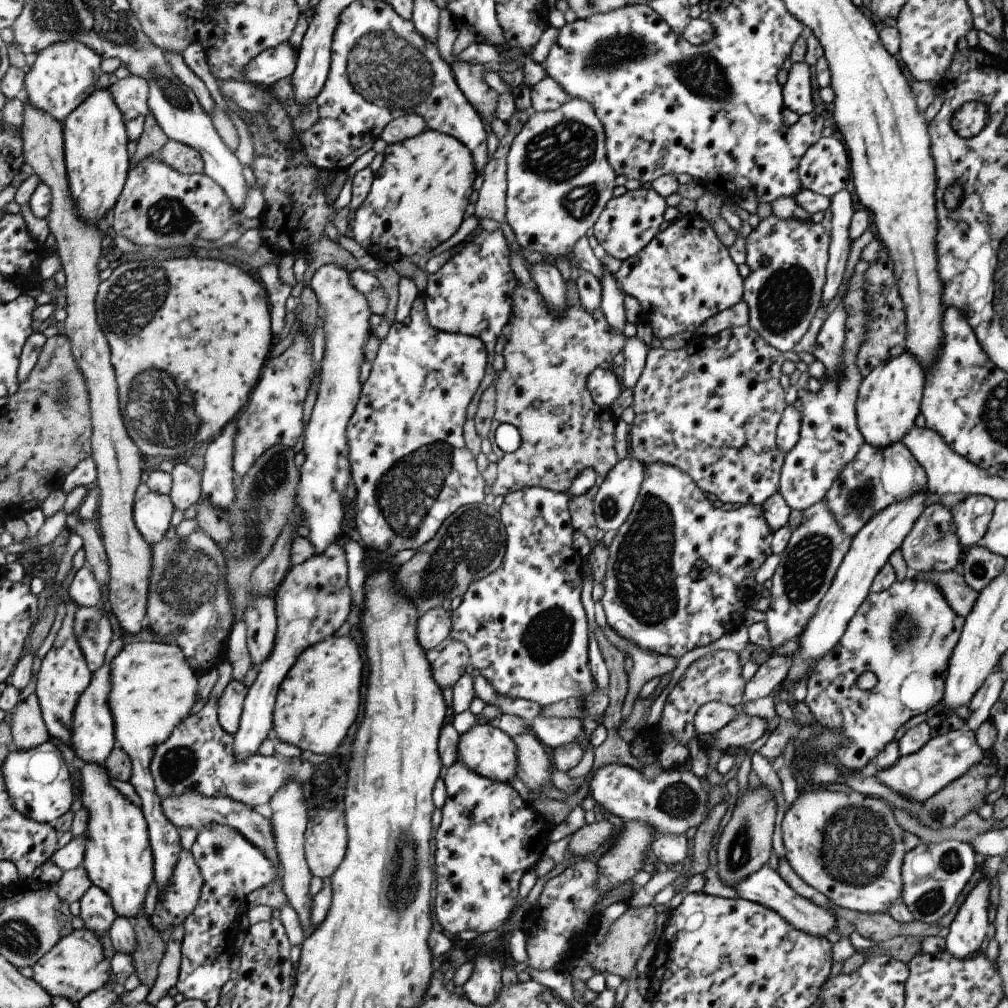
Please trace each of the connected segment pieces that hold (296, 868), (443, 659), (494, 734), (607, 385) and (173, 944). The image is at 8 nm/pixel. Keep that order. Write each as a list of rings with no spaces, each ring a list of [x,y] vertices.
[[[290,780],[272,796],[270,808],[272,809],[272,830],[274,830],[274,840],[276,840],[276,852],[282,872],[282,885],[284,894],[288,898],[288,904],[298,912],[300,927],[304,930],[304,936],[307,939],[315,929],[310,922],[310,910],[312,908],[313,896],[310,896],[310,882],[313,874],[310,872],[305,857],[305,840],[304,834],[308,828],[310,817],[309,810],[304,802],[304,790],[298,780]]]
[[[450,640],[446,647],[439,652],[438,658],[431,663],[432,676],[441,689],[454,686],[466,672],[470,660],[468,647],[464,642]]]
[[[477,722],[468,732],[459,735],[456,760],[460,764],[464,764],[476,774],[481,774],[490,780],[496,780],[496,782],[508,784],[517,777],[518,753],[516,752],[516,744],[514,744],[512,737],[508,736],[501,728],[494,727],[488,722],[484,724]]]
[[[595,368],[590,372],[586,386],[597,405],[609,407],[622,394],[618,378],[611,370]]]
[[[184,926],[176,927],[172,933],[161,933],[162,940],[166,942],[166,952],[159,964],[158,976],[154,986],[146,997],[146,1004],[155,1006],[163,997],[168,995],[168,990],[177,983],[181,964],[181,942],[184,937]]]

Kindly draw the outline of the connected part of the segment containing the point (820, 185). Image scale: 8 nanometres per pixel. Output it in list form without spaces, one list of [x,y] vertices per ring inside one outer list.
[[[821,136],[804,153],[798,166],[804,189],[832,198],[851,180],[850,157],[839,136]]]

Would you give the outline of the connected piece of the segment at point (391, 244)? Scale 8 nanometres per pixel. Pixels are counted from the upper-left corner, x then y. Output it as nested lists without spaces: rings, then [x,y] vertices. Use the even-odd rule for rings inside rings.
[[[428,128],[400,144],[387,145],[383,155],[384,162],[375,172],[370,192],[348,223],[345,236],[355,240],[381,264],[392,265],[403,256],[426,256],[456,234],[465,220],[466,206],[475,196],[472,185],[478,172],[470,150],[460,140]]]

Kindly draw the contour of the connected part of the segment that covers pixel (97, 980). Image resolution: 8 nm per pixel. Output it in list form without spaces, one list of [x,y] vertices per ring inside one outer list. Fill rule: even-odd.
[[[88,928],[73,929],[68,936],[62,937],[50,952],[41,956],[41,959],[31,967],[34,971],[33,979],[51,997],[68,998],[75,1006],[78,1006],[80,1000],[88,996],[90,992],[96,992],[104,987],[113,975],[110,959],[105,956],[100,937],[90,932]]]

